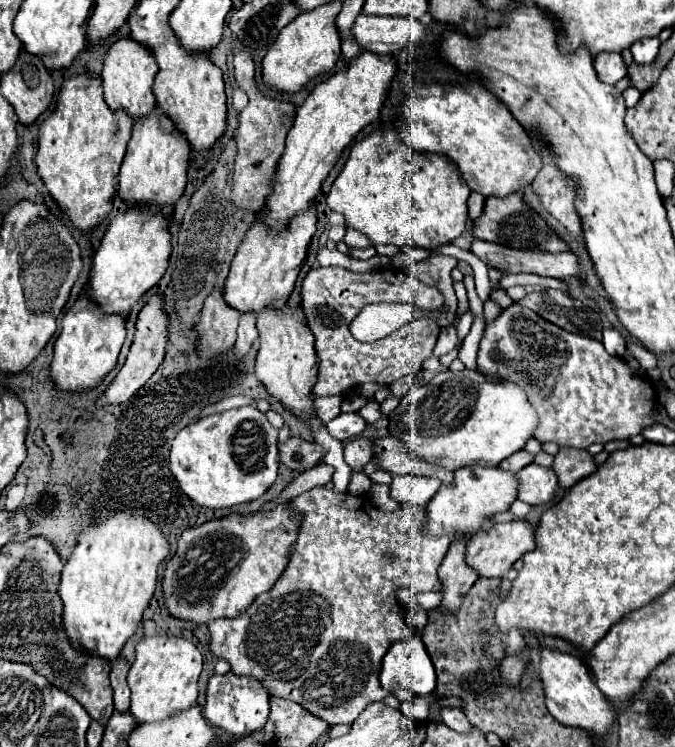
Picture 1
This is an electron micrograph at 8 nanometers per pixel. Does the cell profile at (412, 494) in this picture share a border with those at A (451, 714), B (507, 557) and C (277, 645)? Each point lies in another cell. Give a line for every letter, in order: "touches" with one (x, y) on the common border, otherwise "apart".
A: apart
B: apart
C: touches (412, 504)

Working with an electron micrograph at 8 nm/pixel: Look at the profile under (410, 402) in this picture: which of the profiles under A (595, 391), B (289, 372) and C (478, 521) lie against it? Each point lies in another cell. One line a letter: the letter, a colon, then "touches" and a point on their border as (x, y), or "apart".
A: touches (519, 387)
B: apart
C: touches (476, 464)

